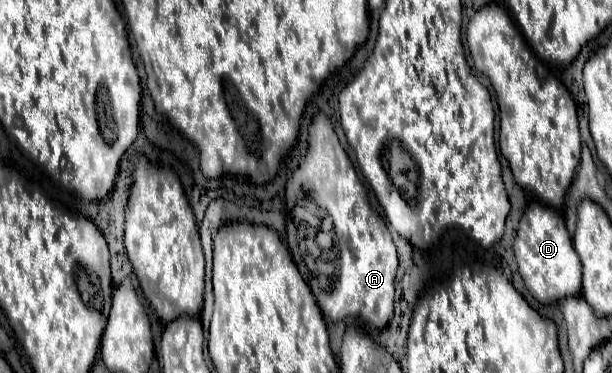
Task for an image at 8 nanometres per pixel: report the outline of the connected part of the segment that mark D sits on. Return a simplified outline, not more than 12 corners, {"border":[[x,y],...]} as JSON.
{"border":[[531,202],[513,244],[541,304],[581,294],[563,218]]}

